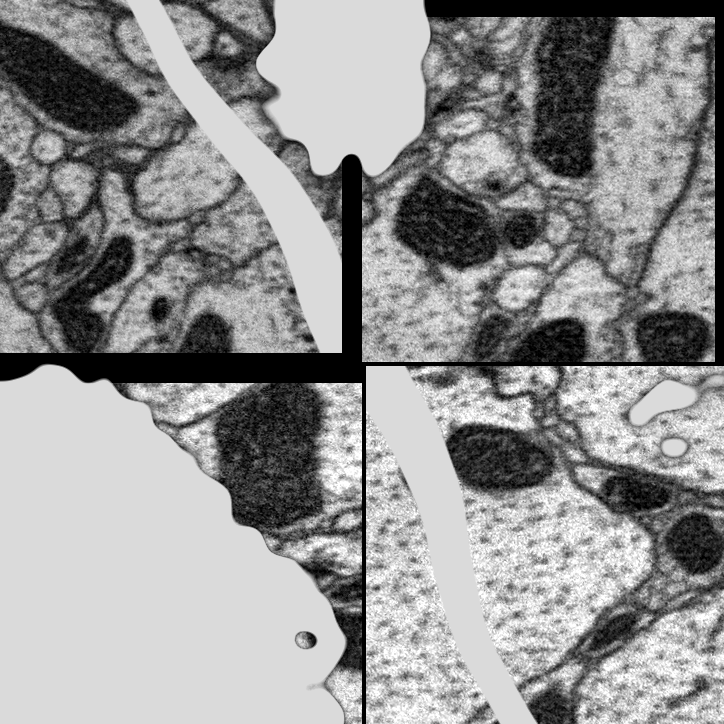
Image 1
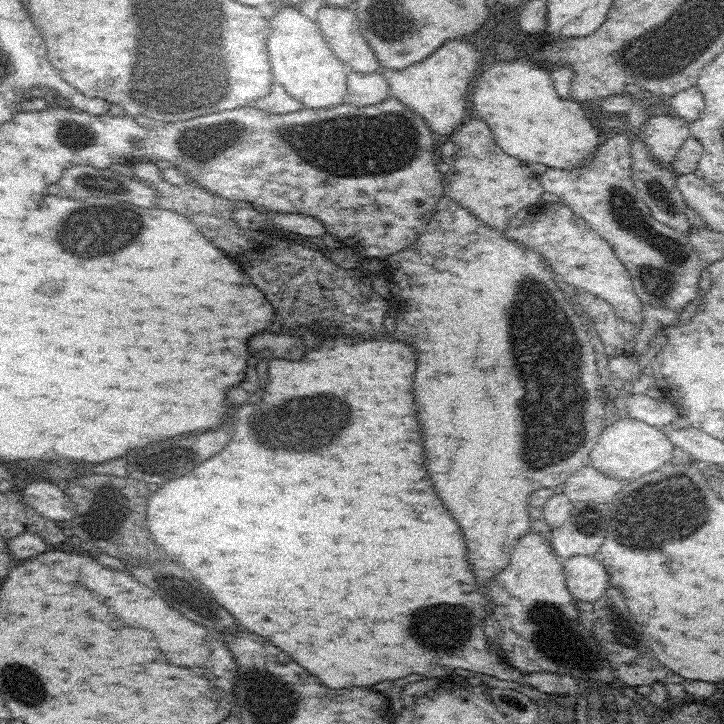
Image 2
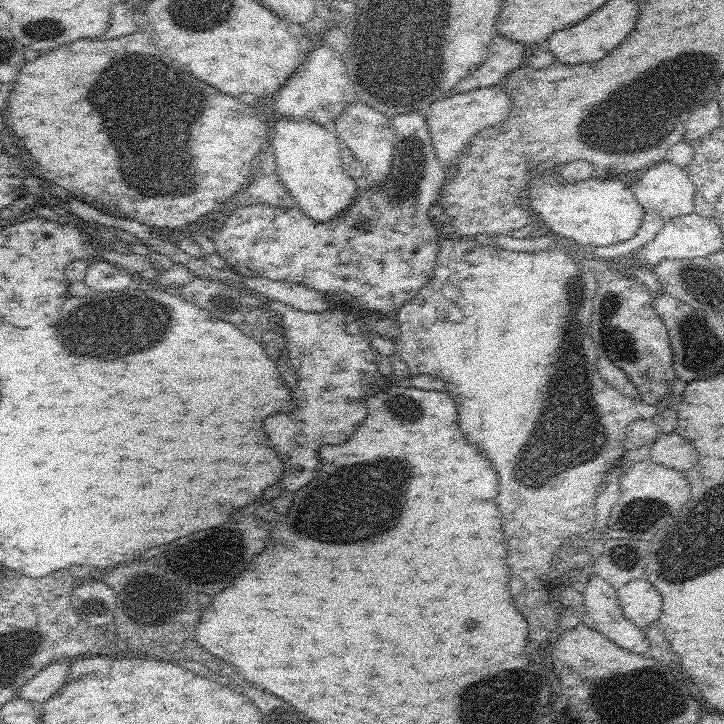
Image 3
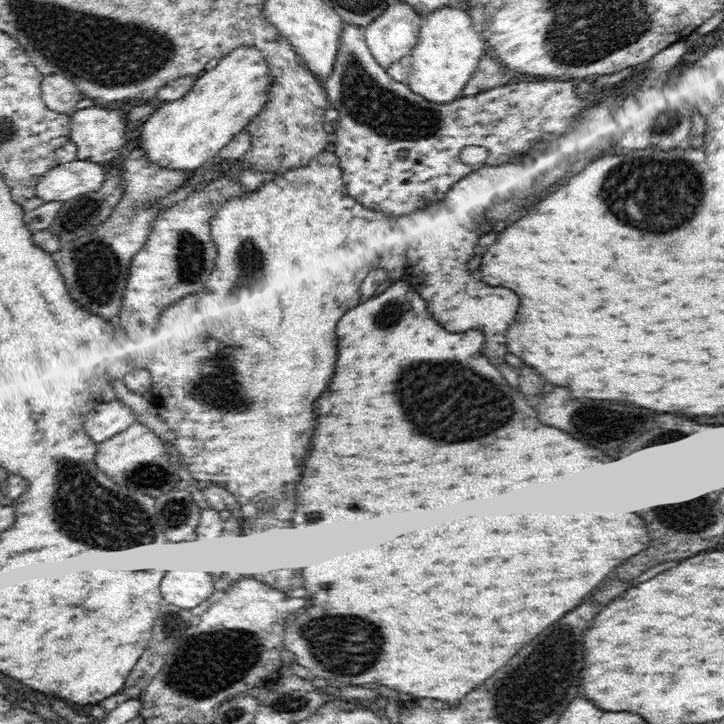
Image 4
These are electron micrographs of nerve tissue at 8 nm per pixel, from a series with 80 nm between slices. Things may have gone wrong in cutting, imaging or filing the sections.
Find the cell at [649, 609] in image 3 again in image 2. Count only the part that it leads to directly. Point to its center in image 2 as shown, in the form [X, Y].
[587, 580]

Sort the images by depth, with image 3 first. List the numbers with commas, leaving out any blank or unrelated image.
3, 4, 1, 2

